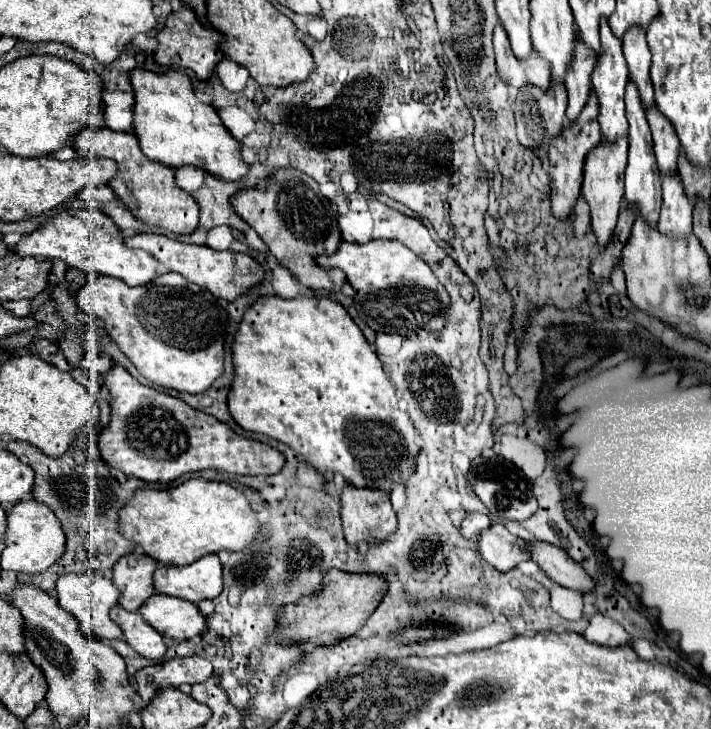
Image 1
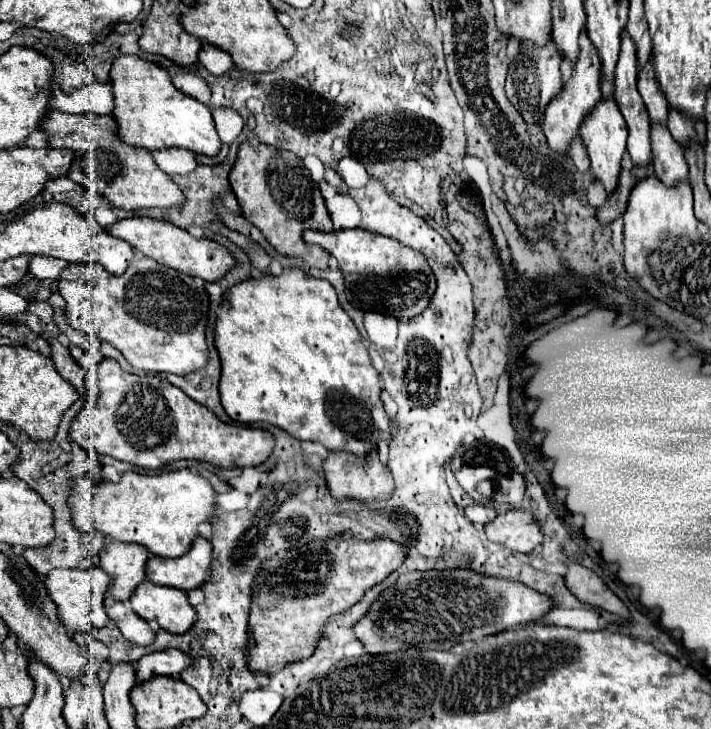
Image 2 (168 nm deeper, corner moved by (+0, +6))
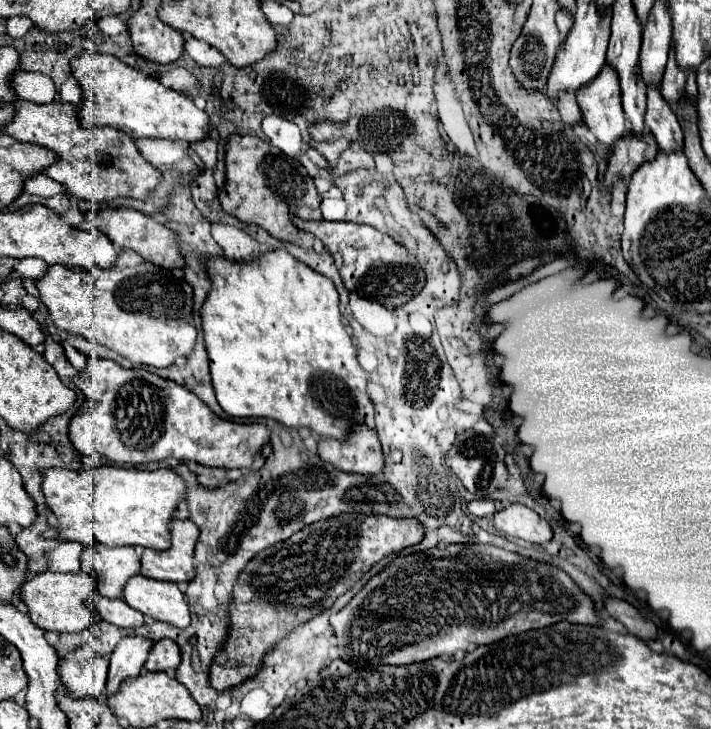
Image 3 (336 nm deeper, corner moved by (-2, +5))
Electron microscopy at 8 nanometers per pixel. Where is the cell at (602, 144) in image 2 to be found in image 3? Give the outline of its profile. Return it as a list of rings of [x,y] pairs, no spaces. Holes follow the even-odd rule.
[[[606,65],[606,69],[602,69],[586,89],[578,89],[576,95],[586,127],[610,151],[616,139],[628,133],[624,125],[618,75],[610,65]]]

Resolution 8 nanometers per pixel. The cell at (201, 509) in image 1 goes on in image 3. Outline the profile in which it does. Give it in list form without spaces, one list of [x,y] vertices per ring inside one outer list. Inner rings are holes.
[[[102,465],[96,469],[44,469],[42,491],[48,509],[58,517],[58,541],[78,541],[90,547],[102,543],[106,547],[138,545],[148,549],[168,549],[168,523],[178,501],[184,497],[186,485],[172,469],[138,471]]]

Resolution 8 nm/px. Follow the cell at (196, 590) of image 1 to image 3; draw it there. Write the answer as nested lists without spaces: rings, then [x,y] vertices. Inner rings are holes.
[[[190,519],[170,521],[172,545],[166,551],[144,549],[140,557],[140,573],[150,579],[188,583],[194,579],[194,545],[198,539],[198,527]]]

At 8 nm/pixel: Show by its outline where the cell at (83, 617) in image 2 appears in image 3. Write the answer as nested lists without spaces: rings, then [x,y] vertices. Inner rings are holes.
[[[44,571],[34,575],[22,585],[22,601],[28,607],[30,619],[44,631],[84,631],[90,627],[94,615],[84,605],[90,591],[96,587],[96,579],[86,573],[52,573]]]

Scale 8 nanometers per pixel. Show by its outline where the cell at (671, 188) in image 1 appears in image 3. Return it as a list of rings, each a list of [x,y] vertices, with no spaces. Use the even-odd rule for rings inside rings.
[[[648,89],[648,107],[646,107],[646,127],[654,133],[658,149],[676,151],[682,149],[682,127],[662,97],[660,89]]]

